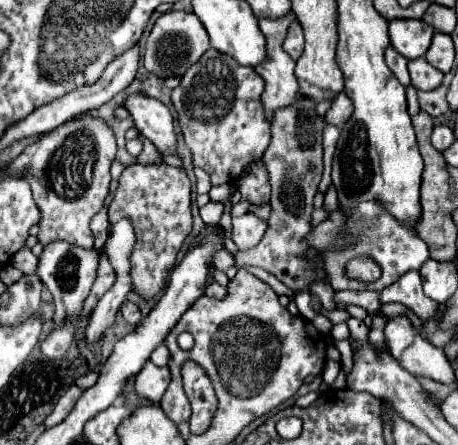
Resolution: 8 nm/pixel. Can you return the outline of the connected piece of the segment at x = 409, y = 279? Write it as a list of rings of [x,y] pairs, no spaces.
[[[406,272],[398,282],[384,288],[380,298],[384,302],[402,302],[422,320],[436,318],[440,312],[440,306],[434,300],[428,300],[428,296],[424,296],[418,272]]]

